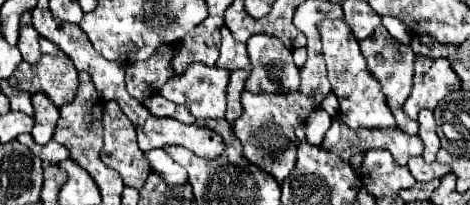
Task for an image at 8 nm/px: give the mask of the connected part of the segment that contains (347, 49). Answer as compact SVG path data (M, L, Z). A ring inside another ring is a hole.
M321 20L319 32L321 32L321 42L323 42L323 56L327 62L329 82L331 82L333 94L339 100L339 110L341 110L339 118L353 130L393 128L395 118L393 118L391 110L387 108L379 82L369 74L369 70L365 66L365 58L359 50L357 40L353 38L353 32L349 30L349 26L343 20Z

